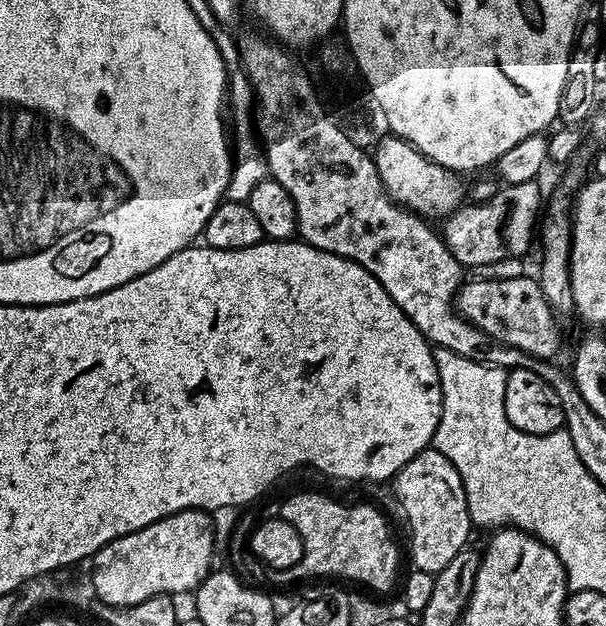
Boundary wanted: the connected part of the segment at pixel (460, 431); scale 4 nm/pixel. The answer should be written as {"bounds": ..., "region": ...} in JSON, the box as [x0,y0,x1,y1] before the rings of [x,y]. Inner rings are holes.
{"bounds":[434,348,588,560],"region":[[[436,348],[434,355],[440,379],[440,402],[438,405],[440,421],[436,424],[434,447],[436,451],[451,460],[453,466],[458,470],[458,474],[462,478],[462,486],[466,490],[468,517],[472,519],[473,525],[477,529],[488,528],[487,530],[518,528],[521,532],[528,532],[537,540],[543,540],[544,543],[550,545],[560,560],[568,560],[568,480],[580,480],[580,472],[588,472],[586,466],[582,466],[582,458],[578,458],[578,453],[574,451],[574,442],[570,442],[570,434],[563,430],[550,434],[526,434],[515,428],[506,418],[506,410],[504,409],[504,387],[508,381],[508,372],[505,369],[497,368],[496,365],[487,362],[459,356],[451,352],[449,348]]]}

